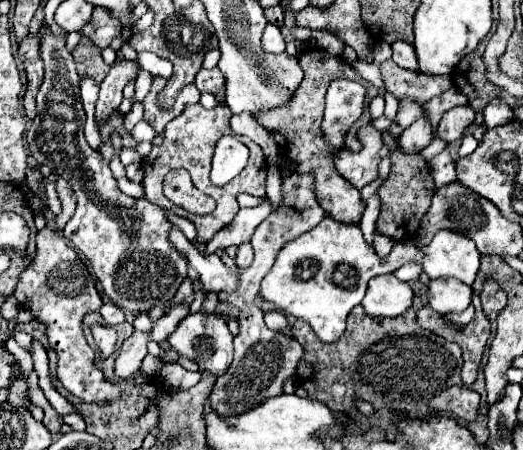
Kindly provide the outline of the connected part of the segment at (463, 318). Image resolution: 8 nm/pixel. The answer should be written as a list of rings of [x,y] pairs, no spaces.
[[[470,304],[470,306],[462,313],[450,313],[445,315],[445,318],[447,318],[451,323],[454,324],[467,325],[467,323],[469,323],[469,321],[473,319],[474,315],[475,308],[472,304]]]

